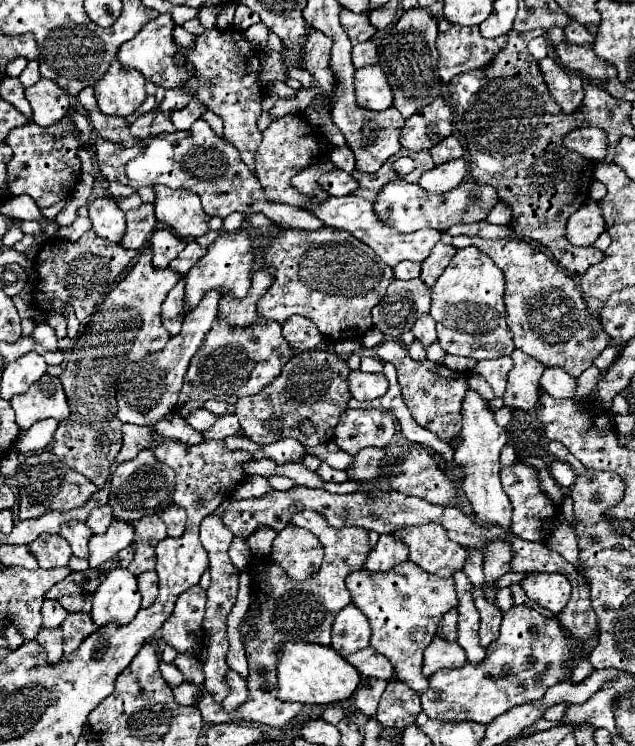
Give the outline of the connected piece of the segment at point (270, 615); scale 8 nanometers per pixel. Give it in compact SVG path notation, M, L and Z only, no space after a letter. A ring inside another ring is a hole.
M313 510L299 512L291 516L291 524L311 530L317 536L324 548L323 566L305 582L295 582L285 574L281 566L277 566L271 556L255 560L259 556L253 556L249 562L251 568L251 602L257 602L261 606L261 612L251 618L251 612L245 614L241 622L241 634L247 634L245 638L245 650L247 650L247 662L249 662L249 676L247 676L247 688L249 696L239 706L235 714L227 714L219 702L213 700L213 694L205 690L197 702L197 708L201 710L201 716L209 724L219 722L257 722L267 726L283 726L293 716L299 714L303 704L299 702L281 702L277 700L277 646L283 642L317 642L317 644L331 644L331 626L341 608L345 608L351 602L351 594L345 586L345 578L361 570L365 564L365 558L371 550L369 546L369 532L363 528L341 528L335 530L327 524L327 520L321 514L315 514ZM265 564L265 574L257 574L253 566Z

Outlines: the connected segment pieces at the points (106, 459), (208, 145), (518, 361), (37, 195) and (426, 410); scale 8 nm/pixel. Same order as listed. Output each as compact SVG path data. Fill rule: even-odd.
M151 246L143 250L135 266L127 272L127 276L113 288L103 304L99 306L99 316L91 316L81 336L75 340L73 350L69 352L63 372L59 376L71 416L63 420L53 436L51 452L59 456L61 462L75 468L83 476L87 476L97 488L103 488L109 480L111 462L115 462L115 454L121 450L121 422L117 420L117 404L115 404L115 380L127 362L143 360L149 354L163 350L171 334L163 328L161 320L161 304L167 298L169 290L183 278L179 272L171 268L155 270L151 262Z
M197 120L191 130L149 136L137 142L131 148L113 146L109 140L95 138L95 156L99 162L101 178L107 182L121 182L139 190L143 186L163 184L169 188L187 188L199 194L203 208L209 216L225 218L231 212L241 214L265 214L269 220L285 226L285 228L303 228L317 230L323 226L319 218L311 212L279 202L267 202L263 198L263 188L259 186L257 176L243 164L239 150L231 146L225 138L217 138L205 120Z
M515 350L511 358L515 366L509 372L507 390L503 394L503 400L513 402L511 406L517 410L535 412L535 406L539 400L539 388L541 388L539 380L541 380L545 366L537 358L531 358L523 354L521 350Z
M71 110L59 124L47 128L29 122L11 130L7 136L7 144L13 148L13 158L7 164L7 186L11 196L29 194L39 208L47 208L67 196L71 198L81 176L81 162L77 156L81 144L75 132L69 128L73 126L73 112L75 110Z
M389 340L381 346L377 346L377 356L383 362L391 362L397 368L397 380L401 386L403 402L411 410L415 422L433 434L437 434L443 442L451 442L453 436L461 432L459 418L461 418L461 402L465 392L469 390L467 376L461 372L453 372L443 364L433 364L433 362L415 362L409 358L407 348L403 344L397 344L395 340Z

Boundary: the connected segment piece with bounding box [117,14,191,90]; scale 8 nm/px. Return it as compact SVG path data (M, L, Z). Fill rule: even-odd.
M159 14L155 20L147 22L147 26L143 26L143 30L133 40L125 42L119 48L117 60L125 68L139 70L145 76L145 80L151 80L155 86L163 86L167 90L183 86L183 82L187 82L187 78L191 78L191 74L189 74L191 66L177 66L175 54L179 54L179 46L175 44L173 30L175 30L175 22L173 22L171 14Z

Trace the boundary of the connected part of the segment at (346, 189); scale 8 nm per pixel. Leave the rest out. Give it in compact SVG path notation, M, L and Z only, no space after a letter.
M335 168L335 170L331 170L331 172L327 172L327 174L323 174L319 180L319 186L329 194L329 196L349 196L349 194L353 194L355 190L357 190L357 180L351 176L351 174L347 174L347 172L343 172L343 170L339 170L339 168Z

